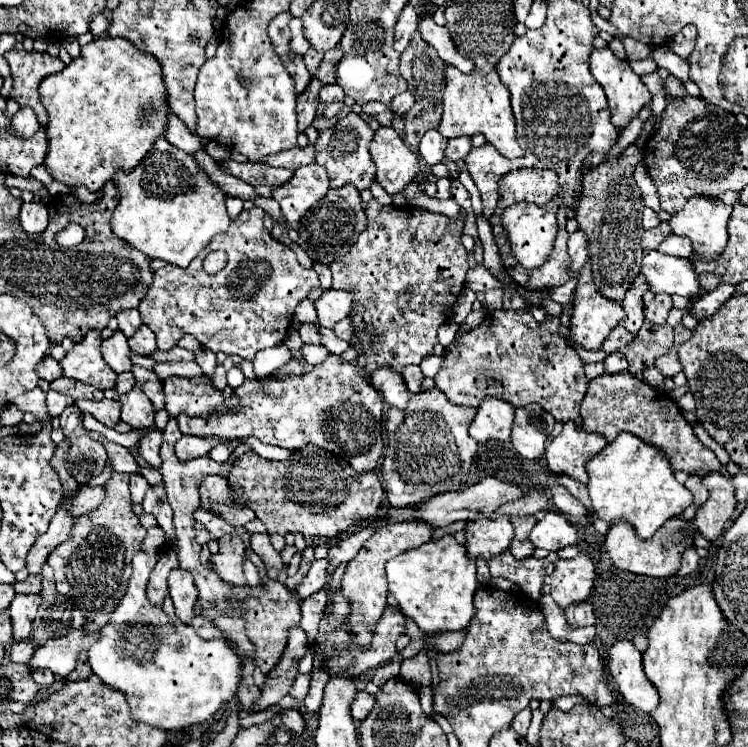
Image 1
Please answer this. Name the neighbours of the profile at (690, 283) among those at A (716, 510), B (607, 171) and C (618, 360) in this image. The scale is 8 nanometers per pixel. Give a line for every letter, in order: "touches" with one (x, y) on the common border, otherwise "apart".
A: apart
B: touches (641, 261)
C: apart

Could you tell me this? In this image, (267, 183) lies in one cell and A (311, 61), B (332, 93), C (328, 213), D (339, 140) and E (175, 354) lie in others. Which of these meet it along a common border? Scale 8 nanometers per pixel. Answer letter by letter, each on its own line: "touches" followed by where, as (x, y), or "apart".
A: apart
B: apart
C: apart
D: apart
E: apart

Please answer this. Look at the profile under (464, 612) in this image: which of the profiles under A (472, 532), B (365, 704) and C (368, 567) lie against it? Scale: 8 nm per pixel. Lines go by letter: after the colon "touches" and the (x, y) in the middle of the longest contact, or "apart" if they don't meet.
A: touches (467, 554)
B: apart
C: touches (395, 556)

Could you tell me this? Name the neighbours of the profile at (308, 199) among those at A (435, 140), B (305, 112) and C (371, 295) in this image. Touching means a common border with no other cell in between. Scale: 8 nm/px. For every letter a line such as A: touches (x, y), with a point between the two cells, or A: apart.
A: apart
B: apart
C: apart

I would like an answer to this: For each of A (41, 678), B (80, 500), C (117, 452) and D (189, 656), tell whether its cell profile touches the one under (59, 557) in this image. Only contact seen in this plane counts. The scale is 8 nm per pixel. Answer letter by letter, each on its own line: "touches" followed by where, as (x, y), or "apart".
A: apart
B: touches (96, 505)
C: touches (121, 471)
D: touches (131, 571)

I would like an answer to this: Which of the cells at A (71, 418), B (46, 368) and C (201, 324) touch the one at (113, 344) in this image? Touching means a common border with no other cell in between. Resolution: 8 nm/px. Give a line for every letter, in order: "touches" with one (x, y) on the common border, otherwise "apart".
A: apart
B: apart
C: apart

